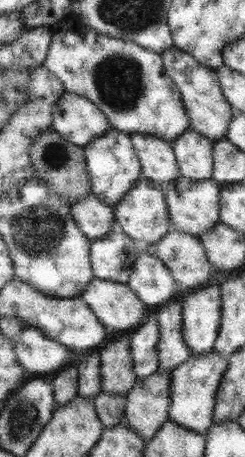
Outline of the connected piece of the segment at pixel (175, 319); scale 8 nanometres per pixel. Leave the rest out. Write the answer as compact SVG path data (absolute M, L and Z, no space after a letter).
M169 301L155 308L159 323L159 366L156 372L170 372L190 358L191 351L183 338L183 301Z

